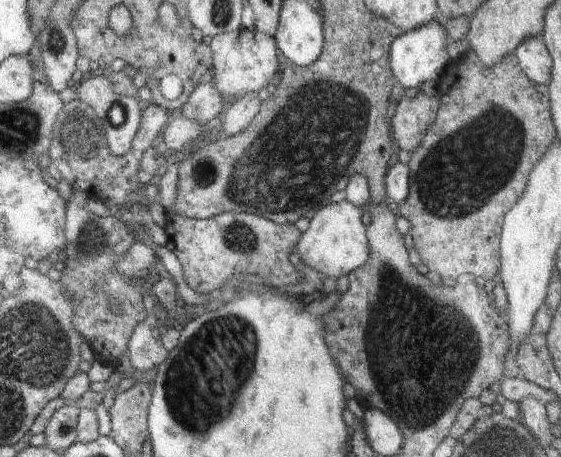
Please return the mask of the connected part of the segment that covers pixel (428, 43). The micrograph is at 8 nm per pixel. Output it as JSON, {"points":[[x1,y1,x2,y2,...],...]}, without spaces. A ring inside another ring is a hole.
{"points":[[437,19,418,29,404,32,404,35,399,35,392,41,388,62,399,84,395,99,399,100,404,90,410,87,416,89,421,87,424,81,437,82,440,79,444,67,451,61,447,51,449,44,448,35]]}

